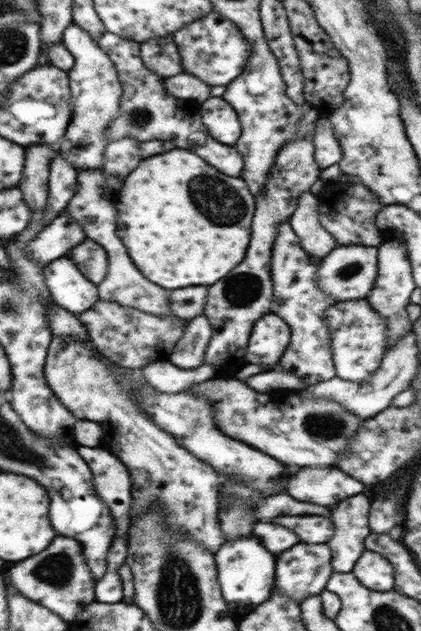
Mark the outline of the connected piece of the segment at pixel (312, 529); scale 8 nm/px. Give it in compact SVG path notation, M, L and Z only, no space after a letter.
M283 515L273 519L273 523L287 527L289 531L293 531L301 543L327 543L333 533L335 527L331 523L331 519L325 517L303 517L303 515Z

